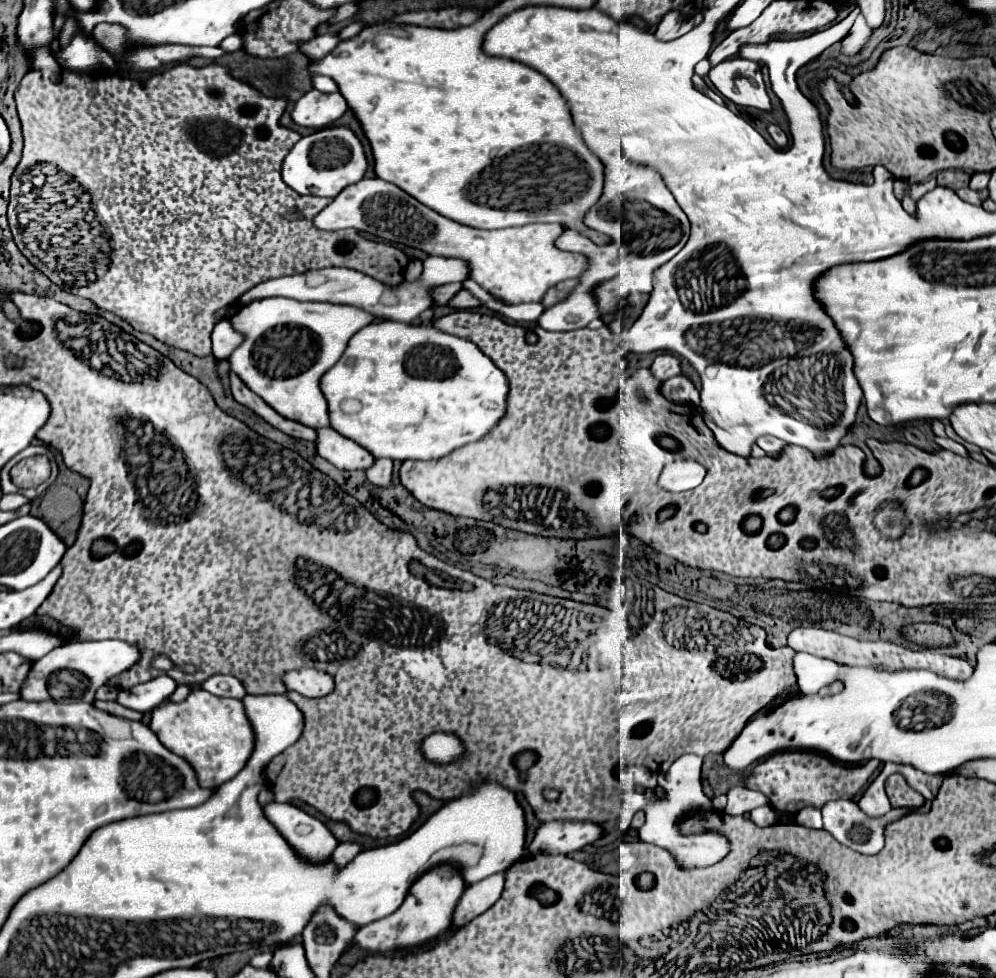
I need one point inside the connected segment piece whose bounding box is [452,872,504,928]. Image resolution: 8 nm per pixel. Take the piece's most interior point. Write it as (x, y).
(477, 898)

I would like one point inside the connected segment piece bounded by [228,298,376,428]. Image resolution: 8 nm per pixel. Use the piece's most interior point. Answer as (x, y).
(284, 372)

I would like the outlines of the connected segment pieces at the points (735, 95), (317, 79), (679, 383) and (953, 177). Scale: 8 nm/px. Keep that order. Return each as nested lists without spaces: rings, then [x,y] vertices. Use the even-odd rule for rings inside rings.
[[[730,58],[718,64],[708,74],[714,88],[738,106],[750,106],[764,112],[772,110],[766,84],[760,74],[760,66],[752,60]],[[756,94],[756,96],[754,96]]]
[[[320,74],[312,76],[312,88],[320,90],[320,92],[338,92],[332,78],[326,78],[326,76],[320,76]]]
[[[676,376],[676,378],[662,382],[660,394],[674,404],[688,404],[688,402],[694,406],[700,404],[698,390],[694,388],[694,384],[686,376]]]
[[[944,170],[938,174],[938,184],[952,190],[964,188],[968,186],[968,182],[970,182],[970,172],[964,172],[964,170]]]

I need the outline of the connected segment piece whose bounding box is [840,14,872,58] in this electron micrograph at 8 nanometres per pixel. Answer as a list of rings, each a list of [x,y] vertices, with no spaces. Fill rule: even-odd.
[[[858,14],[858,18],[856,18],[856,28],[852,28],[852,30],[848,32],[848,36],[842,40],[840,52],[842,52],[844,56],[850,56],[850,58],[856,56],[856,54],[860,54],[860,50],[868,44],[870,36],[872,36],[872,28],[866,24],[864,16]]]

